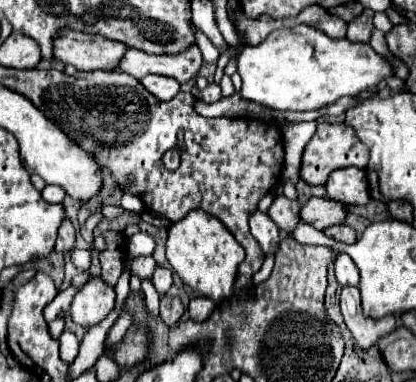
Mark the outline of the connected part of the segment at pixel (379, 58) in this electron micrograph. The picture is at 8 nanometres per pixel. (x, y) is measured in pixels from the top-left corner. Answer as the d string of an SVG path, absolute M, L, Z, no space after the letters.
M296 25L292 29L272 31L262 43L246 45L238 55L238 73L242 77L240 95L268 105L278 111L316 111L326 105L332 105L340 97L358 97L360 93L376 87L386 77L394 75L394 65L380 53L376 53L368 43L352 43L346 37L334 39L320 33L310 25Z

